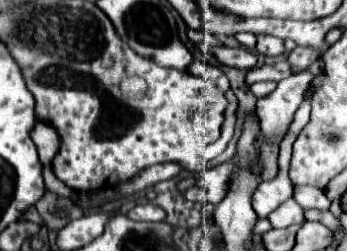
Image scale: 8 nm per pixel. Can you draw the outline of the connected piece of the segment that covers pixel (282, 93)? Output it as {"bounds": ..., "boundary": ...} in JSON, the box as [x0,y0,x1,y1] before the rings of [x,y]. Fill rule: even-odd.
{"bounds":[257,57,323,179],"boundary":[[[319,57],[313,67],[305,73],[305,75],[291,75],[288,78],[282,79],[277,83],[277,89],[269,95],[269,97],[263,97],[263,99],[257,99],[257,117],[259,117],[259,123],[261,123],[261,133],[267,139],[267,145],[263,147],[263,179],[267,179],[267,173],[275,173],[277,171],[277,141],[281,139],[281,135],[285,133],[285,129],[289,127],[289,123],[293,121],[293,115],[297,111],[297,107],[301,105],[303,101],[303,95],[305,95],[305,89],[309,89],[311,81],[323,73],[323,57]]]}

